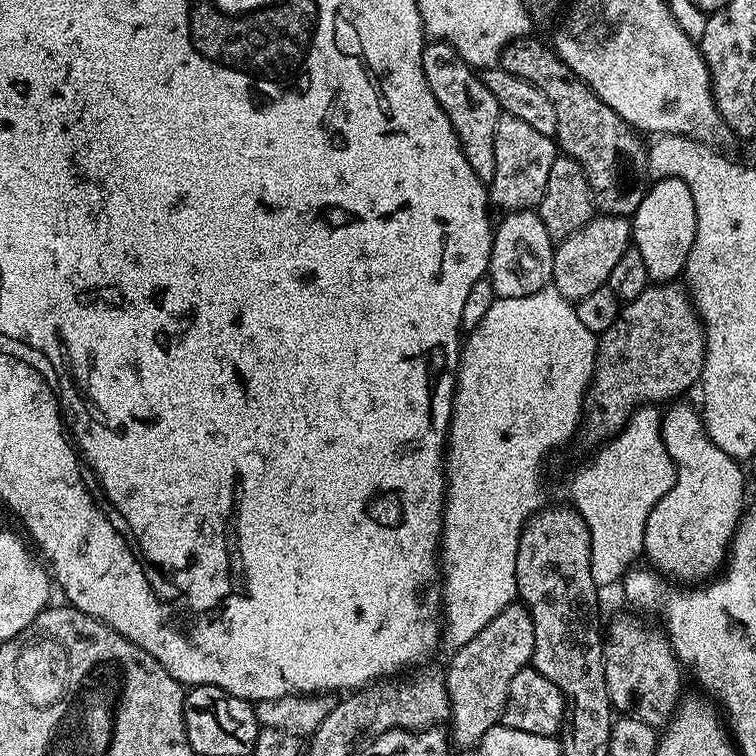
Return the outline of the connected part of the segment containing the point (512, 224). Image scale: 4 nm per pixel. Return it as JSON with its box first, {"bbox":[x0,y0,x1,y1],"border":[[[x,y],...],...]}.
{"bbox":[486,211,554,298],"border":[[[539,211],[509,212],[495,225],[492,234],[492,253],[486,273],[499,298],[522,298],[545,287],[552,278],[554,242],[542,226]]]}

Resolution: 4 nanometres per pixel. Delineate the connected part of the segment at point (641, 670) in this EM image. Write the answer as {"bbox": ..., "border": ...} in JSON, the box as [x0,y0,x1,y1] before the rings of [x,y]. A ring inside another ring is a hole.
{"bbox":[604,620,682,730],"border":[[[616,620],[612,629],[607,629],[604,636],[604,669],[606,670],[606,690],[610,694],[610,702],[617,713],[633,716],[644,724],[657,730],[663,729],[676,715],[676,705],[682,699],[680,693],[680,659],[674,654],[672,643],[663,631],[655,632],[652,628],[643,628],[636,620]]]}

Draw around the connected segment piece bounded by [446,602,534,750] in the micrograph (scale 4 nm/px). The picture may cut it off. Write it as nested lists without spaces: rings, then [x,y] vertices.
[[[520,602],[507,604],[490,626],[482,626],[466,646],[451,653],[452,661],[446,667],[446,683],[452,707],[450,740],[455,747],[457,744],[461,750],[475,748],[486,730],[503,721],[510,681],[518,670],[531,665],[533,654],[534,622]]]

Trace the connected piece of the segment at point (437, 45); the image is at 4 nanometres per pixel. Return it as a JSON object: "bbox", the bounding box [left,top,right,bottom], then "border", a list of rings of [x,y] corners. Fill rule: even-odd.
{"bbox":[422,39,502,186],"border":[[[429,39],[422,50],[422,74],[426,74],[426,82],[430,86],[430,94],[442,106],[446,118],[450,118],[450,126],[460,139],[462,154],[466,154],[466,162],[470,162],[470,170],[478,174],[478,178],[486,186],[494,178],[494,134],[498,130],[498,118],[502,115],[498,106],[498,98],[490,94],[490,86],[445,40]]]}

